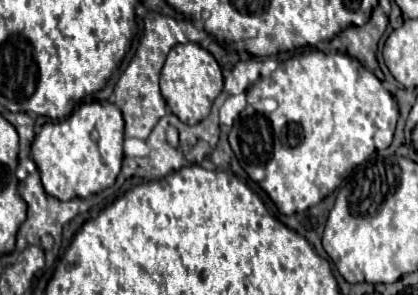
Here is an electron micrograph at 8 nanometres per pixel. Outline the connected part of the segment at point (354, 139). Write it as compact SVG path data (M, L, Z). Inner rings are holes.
M310 50L282 62L270 76L260 78L258 84L248 90L248 104L234 120L228 138L240 166L266 190L278 206L278 212L296 214L316 206L322 198L332 194L358 164L364 164L378 150L388 148L397 121L394 96L356 58L340 52L326 54Z

